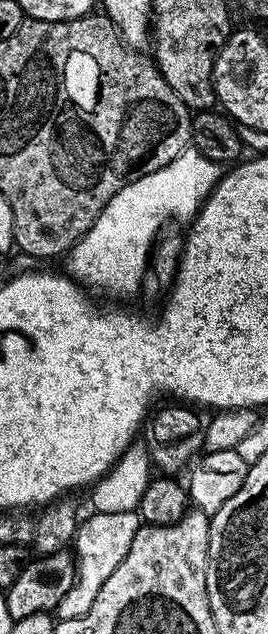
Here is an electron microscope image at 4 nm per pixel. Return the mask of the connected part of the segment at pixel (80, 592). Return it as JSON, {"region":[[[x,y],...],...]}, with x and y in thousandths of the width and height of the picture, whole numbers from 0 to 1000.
{"region":[[[340,808],[340,815],[302,823],[291,839],[269,855],[284,868],[284,890],[291,894],[291,915],[280,916],[269,932],[239,938],[209,962],[220,975],[295,973],[343,957],[343,945],[358,945],[358,932],[388,926],[388,913],[448,894],[463,875],[478,875],[478,863],[493,863],[493,850],[507,850],[507,838],[522,826],[511,808],[455,811],[381,811]]]}

